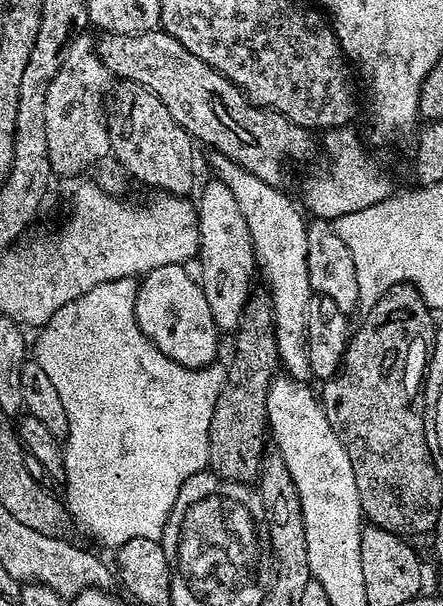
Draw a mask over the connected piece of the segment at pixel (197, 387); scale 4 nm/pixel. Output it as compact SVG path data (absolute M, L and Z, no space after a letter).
M121 277L115 281L106 281L102 285L92 287L84 295L80 295L75 301L70 301L60 311L52 315L48 324L41 326L38 342L33 342L32 357L44 372L52 387L56 387L56 395L60 395L60 403L64 403L64 415L66 416L66 436L64 438L64 452L62 454L62 468L64 470L64 482L66 481L66 497L64 504L70 510L70 516L78 521L99 541L102 545L117 547L128 543L128 539L152 539L159 540L162 528L166 526L168 515L176 503L176 495L180 495L180 487L192 475L203 472L210 463L210 424L216 407L216 401L220 399L222 386L226 384L226 369L221 364L215 363L206 366L205 369L186 369L180 363L173 361L171 357L165 357L147 337L140 331L136 321L136 299L138 298L138 281L133 277Z

